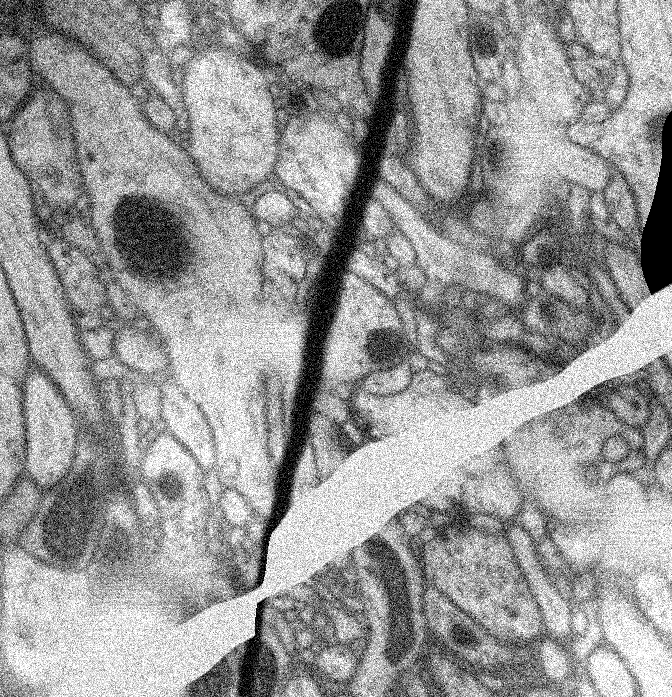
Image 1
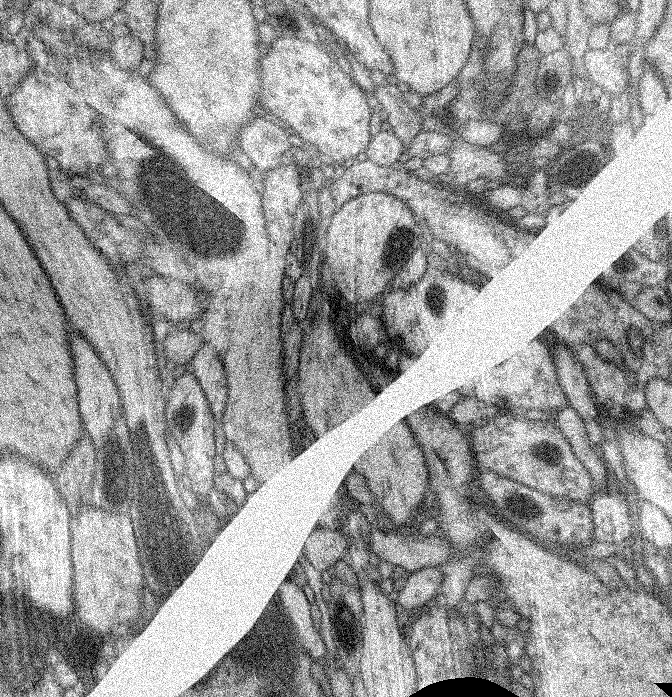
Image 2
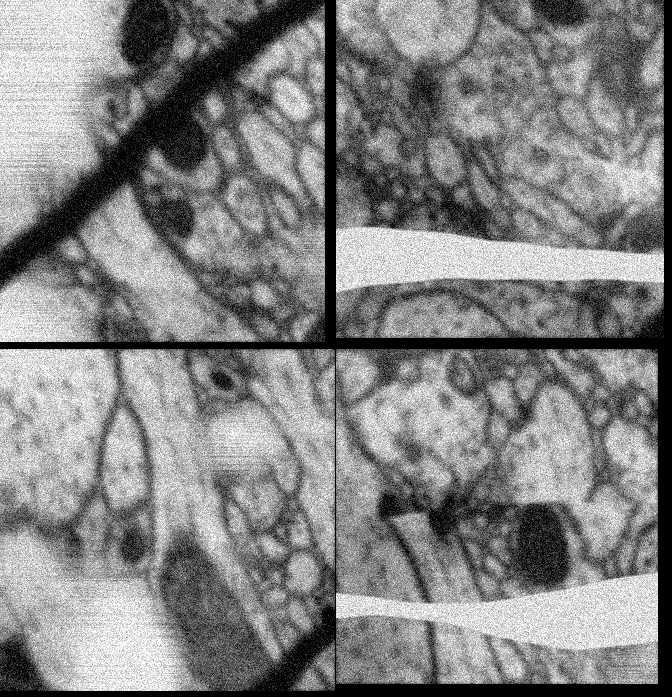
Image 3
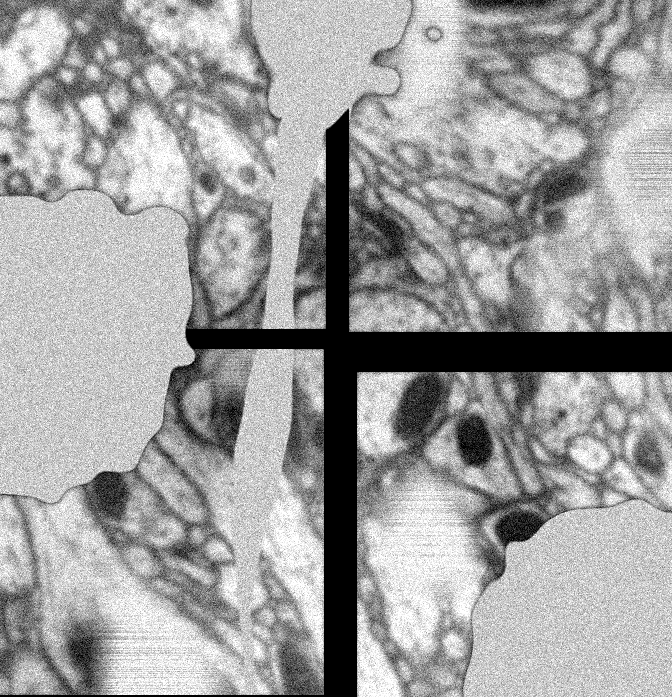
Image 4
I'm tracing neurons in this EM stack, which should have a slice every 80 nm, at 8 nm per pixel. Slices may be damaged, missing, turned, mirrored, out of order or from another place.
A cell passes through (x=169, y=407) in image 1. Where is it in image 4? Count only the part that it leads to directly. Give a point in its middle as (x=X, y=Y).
(x=174, y=485)

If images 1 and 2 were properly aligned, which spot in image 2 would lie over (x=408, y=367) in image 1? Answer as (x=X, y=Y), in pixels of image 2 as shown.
(x=422, y=258)

